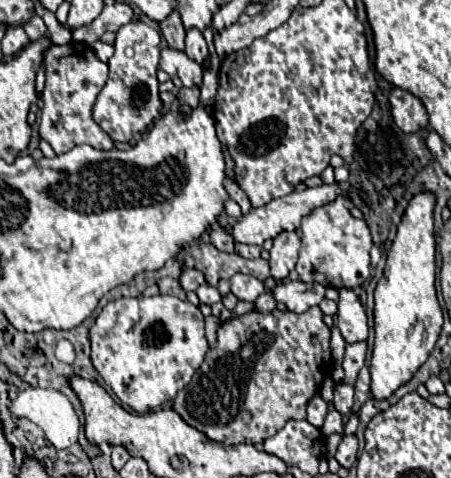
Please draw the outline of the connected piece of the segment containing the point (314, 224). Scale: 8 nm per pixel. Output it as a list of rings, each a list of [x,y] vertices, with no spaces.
[[[338,195],[334,201],[310,211],[300,225],[300,259],[296,269],[282,279],[282,283],[302,281],[302,283],[320,283],[334,289],[354,289],[370,277],[370,247],[372,237],[366,221],[352,217],[346,207],[346,197]]]

